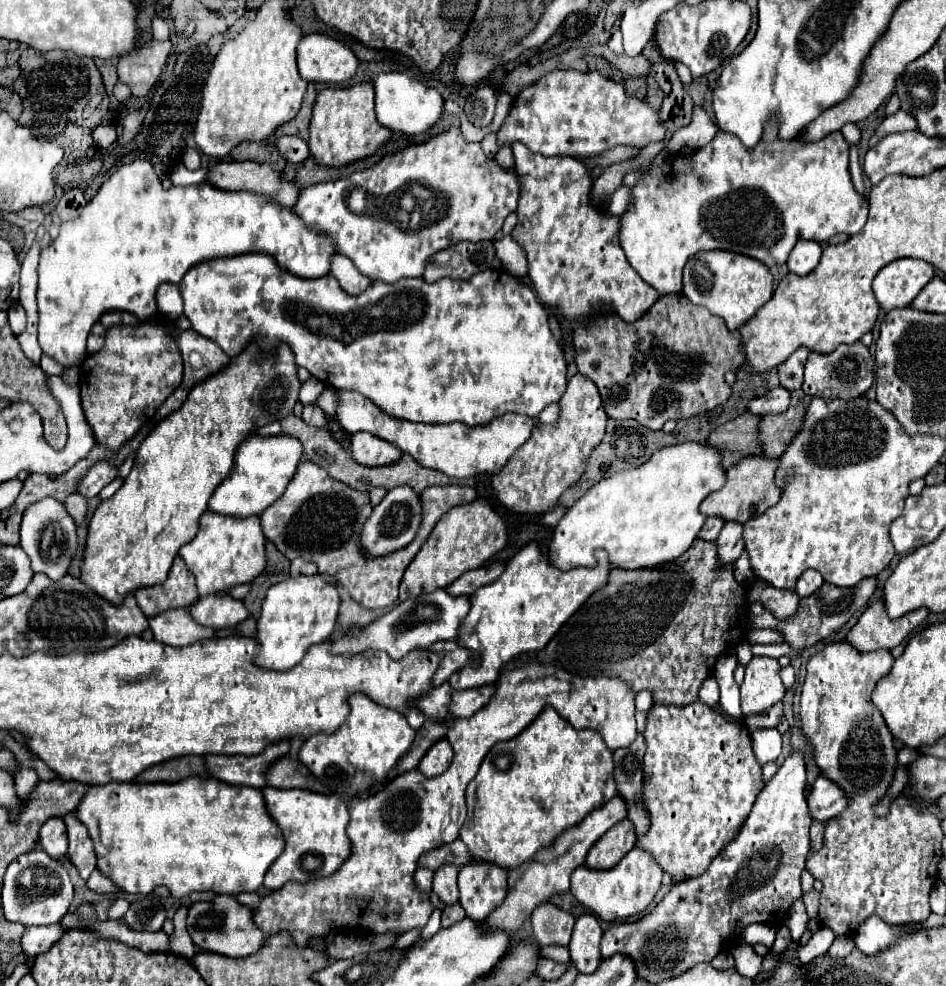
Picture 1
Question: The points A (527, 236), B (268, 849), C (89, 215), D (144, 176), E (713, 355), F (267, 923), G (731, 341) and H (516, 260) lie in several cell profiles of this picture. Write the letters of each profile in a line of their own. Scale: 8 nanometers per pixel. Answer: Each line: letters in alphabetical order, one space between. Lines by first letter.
A
B
C D
E G
F
H

